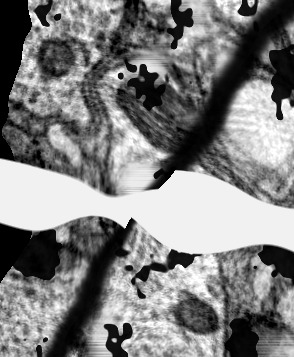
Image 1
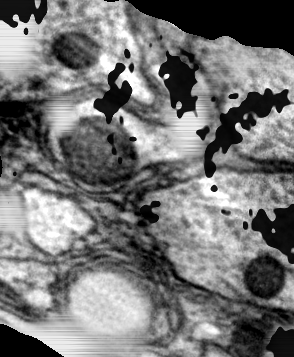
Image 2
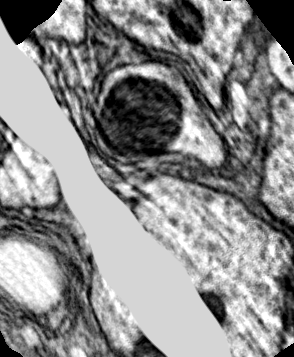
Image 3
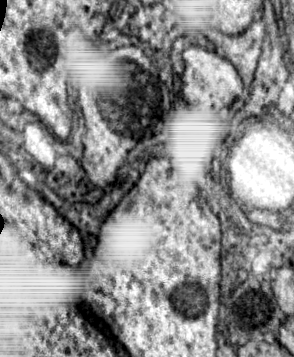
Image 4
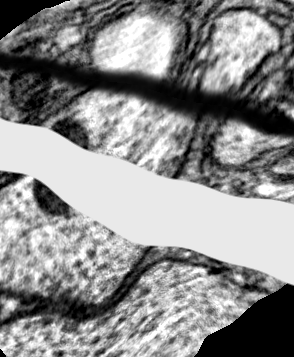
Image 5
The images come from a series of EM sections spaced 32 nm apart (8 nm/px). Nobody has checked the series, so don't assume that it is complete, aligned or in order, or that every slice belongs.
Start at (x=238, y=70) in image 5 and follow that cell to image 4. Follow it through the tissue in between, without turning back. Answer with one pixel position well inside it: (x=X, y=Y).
(x=209, y=83)

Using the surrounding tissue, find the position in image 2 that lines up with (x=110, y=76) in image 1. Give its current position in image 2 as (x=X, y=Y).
(x=84, y=106)

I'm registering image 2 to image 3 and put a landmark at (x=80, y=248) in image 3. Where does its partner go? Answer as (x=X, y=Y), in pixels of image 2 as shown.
(x=141, y=246)

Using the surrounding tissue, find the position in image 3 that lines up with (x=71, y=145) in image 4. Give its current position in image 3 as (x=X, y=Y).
(x=219, y=119)

